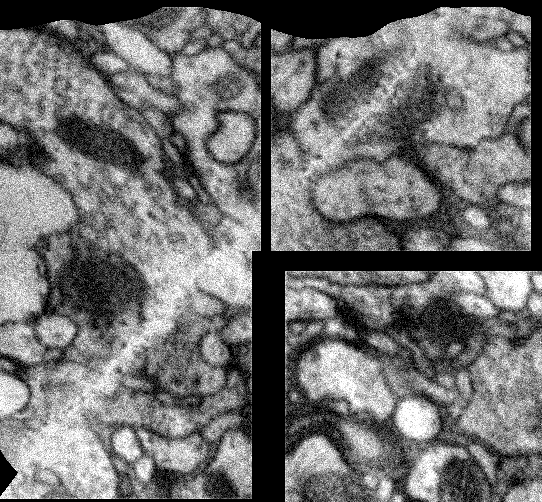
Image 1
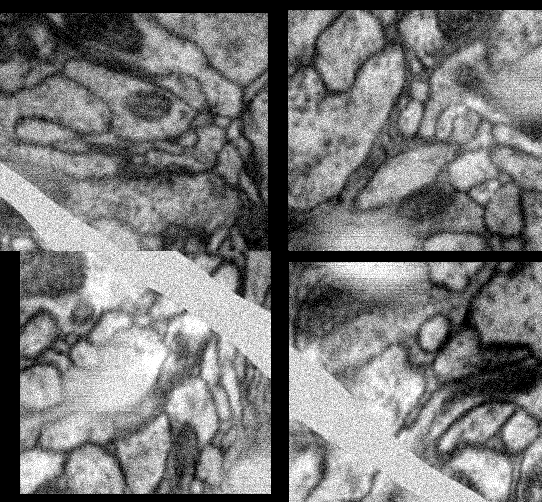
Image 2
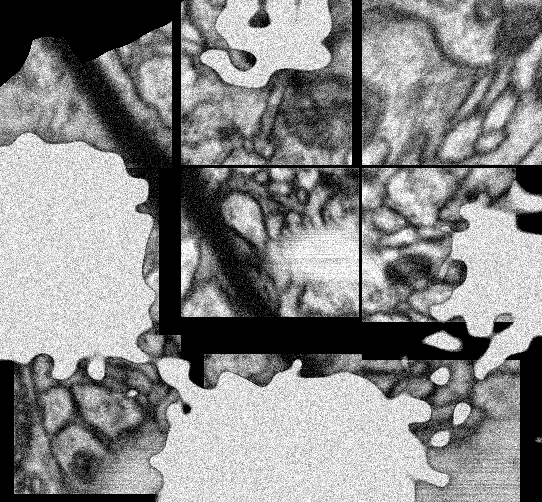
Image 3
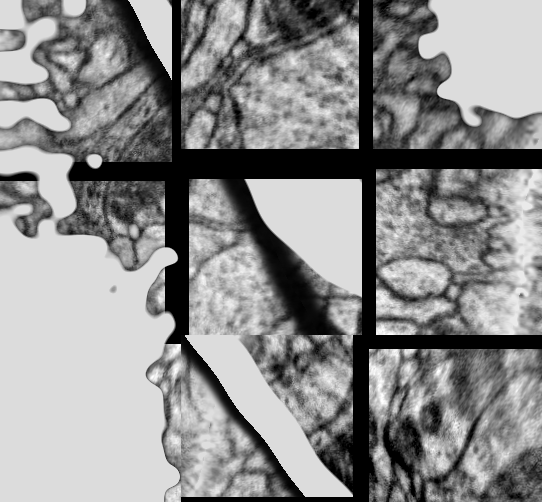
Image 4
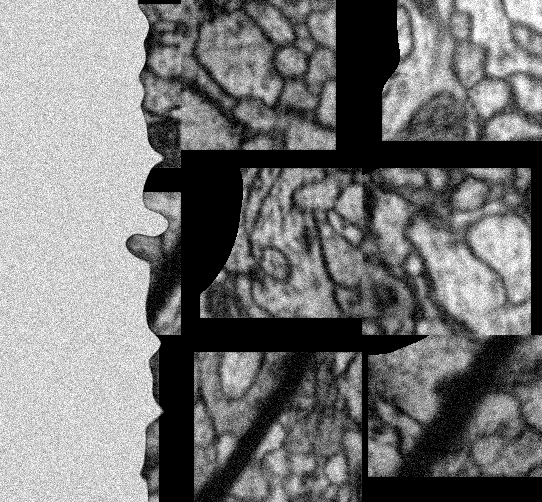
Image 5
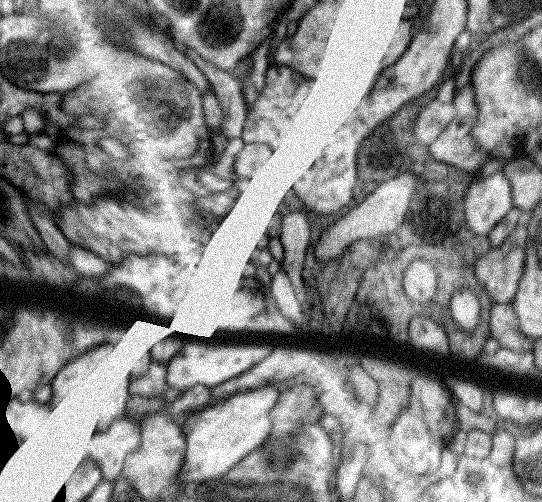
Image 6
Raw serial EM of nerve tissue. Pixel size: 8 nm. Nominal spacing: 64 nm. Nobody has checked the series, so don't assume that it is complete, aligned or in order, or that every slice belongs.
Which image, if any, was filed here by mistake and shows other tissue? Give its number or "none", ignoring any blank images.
1

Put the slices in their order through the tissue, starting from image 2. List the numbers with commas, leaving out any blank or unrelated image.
2, 5, 6, 3, 4

